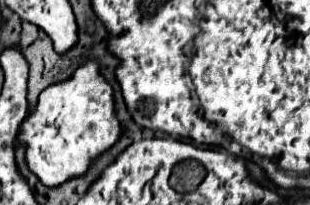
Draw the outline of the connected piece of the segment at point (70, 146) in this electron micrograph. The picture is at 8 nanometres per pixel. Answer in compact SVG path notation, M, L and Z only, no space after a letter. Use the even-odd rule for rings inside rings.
M87 61L77 67L69 79L49 85L39 95L37 109L21 123L17 141L25 147L29 171L35 173L45 187L59 187L75 177L83 177L93 161L109 151L121 135L123 129L115 113L113 87L101 75L99 63ZM85 117L89 123L85 123Z

